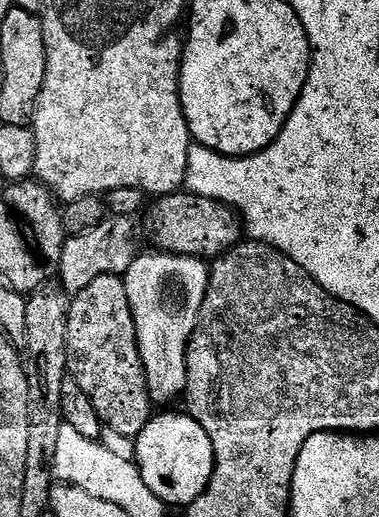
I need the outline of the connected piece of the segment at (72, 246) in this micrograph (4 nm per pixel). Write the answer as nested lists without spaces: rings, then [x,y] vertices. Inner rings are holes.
[[[112,217],[98,223],[91,231],[86,231],[77,237],[68,237],[62,247],[62,259],[58,284],[65,293],[75,295],[82,292],[94,279],[102,275],[115,273],[122,275],[136,262],[138,248],[136,249],[136,229],[131,217]]]

